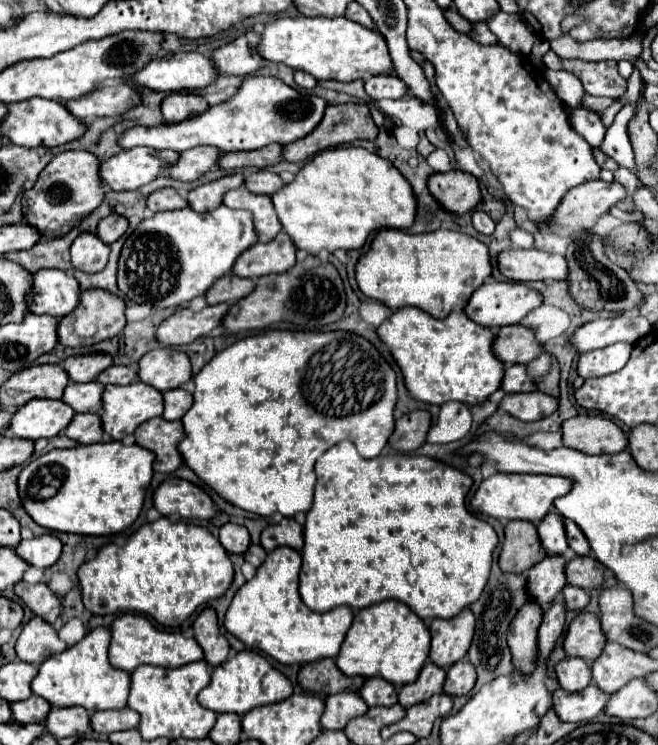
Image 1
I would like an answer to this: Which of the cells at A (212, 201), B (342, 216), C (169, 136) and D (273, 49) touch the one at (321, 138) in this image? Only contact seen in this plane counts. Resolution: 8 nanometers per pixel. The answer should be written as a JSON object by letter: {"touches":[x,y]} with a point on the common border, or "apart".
{"A":"apart","B":{"touches":[327,149]},"C":{"touches":[312,129]},"D":"apart"}

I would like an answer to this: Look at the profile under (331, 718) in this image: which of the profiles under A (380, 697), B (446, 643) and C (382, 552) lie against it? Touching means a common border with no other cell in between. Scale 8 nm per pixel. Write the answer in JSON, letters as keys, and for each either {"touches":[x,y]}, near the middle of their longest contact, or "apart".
{"A":{"touches":[363,700]},"B":"apart","C":"apart"}

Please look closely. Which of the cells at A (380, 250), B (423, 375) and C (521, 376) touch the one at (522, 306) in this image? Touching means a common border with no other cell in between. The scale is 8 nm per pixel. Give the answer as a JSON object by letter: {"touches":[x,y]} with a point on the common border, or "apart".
{"A":{"touches":[472,293]},"B":{"touches":[477,322]},"C":"apart"}

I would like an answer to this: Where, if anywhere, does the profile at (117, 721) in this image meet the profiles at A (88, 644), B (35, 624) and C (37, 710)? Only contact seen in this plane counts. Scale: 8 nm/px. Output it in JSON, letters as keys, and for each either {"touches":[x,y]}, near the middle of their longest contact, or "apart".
{"A":{"touches":[108,709]},"B":"apart","C":"apart"}

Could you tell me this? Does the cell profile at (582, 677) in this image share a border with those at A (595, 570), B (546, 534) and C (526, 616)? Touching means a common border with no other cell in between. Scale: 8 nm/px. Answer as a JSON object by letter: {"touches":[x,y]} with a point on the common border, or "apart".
{"A":"apart","B":"apart","C":"apart"}

